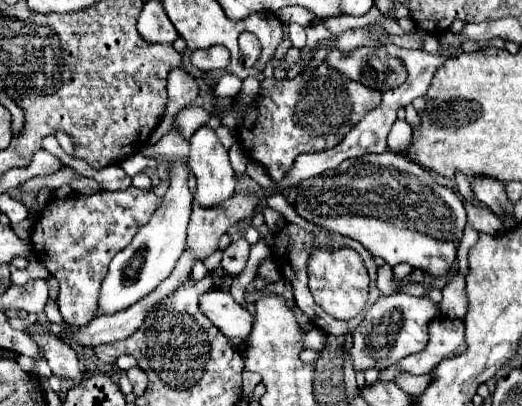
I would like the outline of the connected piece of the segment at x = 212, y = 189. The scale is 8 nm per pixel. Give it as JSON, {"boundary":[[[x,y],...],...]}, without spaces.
{"boundary":[[[201,126],[189,140],[191,144],[191,152],[189,152],[189,168],[193,170],[193,174],[197,176],[197,192],[195,192],[195,200],[201,206],[215,206],[219,202],[223,202],[225,198],[229,198],[235,190],[235,172],[231,168],[229,156],[227,156],[227,148],[223,148],[223,144],[219,142],[215,130],[211,130],[209,126]]]}

